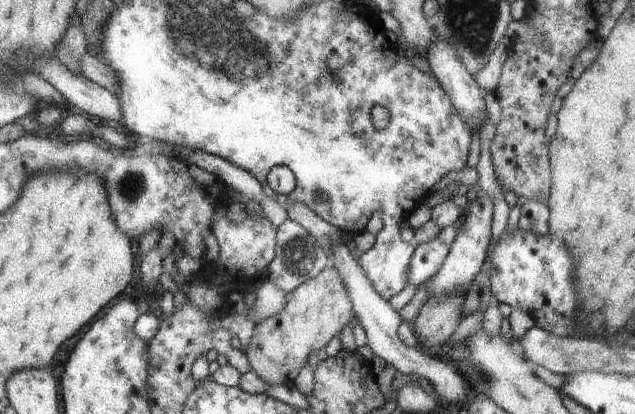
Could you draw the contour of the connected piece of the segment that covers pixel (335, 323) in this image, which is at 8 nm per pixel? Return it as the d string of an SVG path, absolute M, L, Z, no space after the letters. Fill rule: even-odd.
M329 266L321 270L315 278L309 278L307 284L301 284L295 292L291 292L283 312L257 324L255 336L251 340L251 346L245 348L245 354L251 362L251 368L265 384L293 388L313 348L327 348L327 344L337 334L341 334L341 330L349 326L353 318L357 318L357 314L349 290L343 284L339 272L333 266Z

